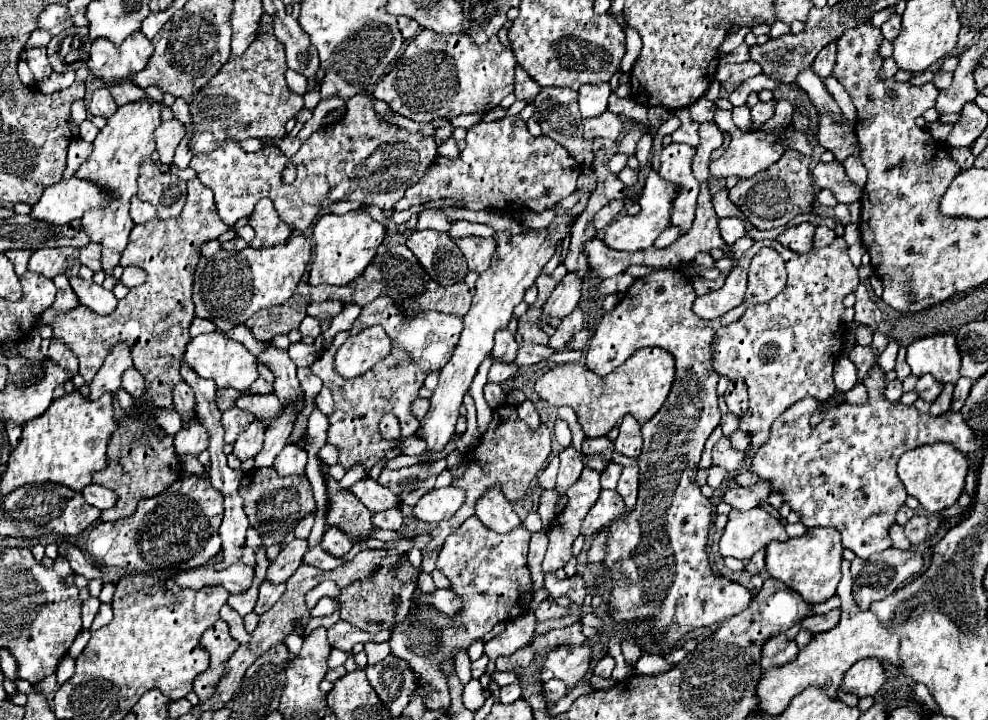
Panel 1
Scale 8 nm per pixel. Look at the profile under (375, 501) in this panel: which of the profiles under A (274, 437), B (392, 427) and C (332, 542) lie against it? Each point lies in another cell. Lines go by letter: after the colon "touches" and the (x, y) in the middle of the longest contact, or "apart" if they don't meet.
A: apart
B: apart
C: apart

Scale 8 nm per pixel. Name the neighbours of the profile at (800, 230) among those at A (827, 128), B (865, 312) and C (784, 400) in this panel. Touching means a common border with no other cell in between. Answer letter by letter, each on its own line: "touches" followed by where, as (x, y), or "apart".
A: apart
B: apart
C: touches (793, 250)

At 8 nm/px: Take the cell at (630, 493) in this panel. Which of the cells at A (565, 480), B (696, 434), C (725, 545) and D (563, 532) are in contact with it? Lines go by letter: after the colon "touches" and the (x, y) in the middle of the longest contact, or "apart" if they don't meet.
A: apart
B: touches (638, 487)
C: apart
D: apart

